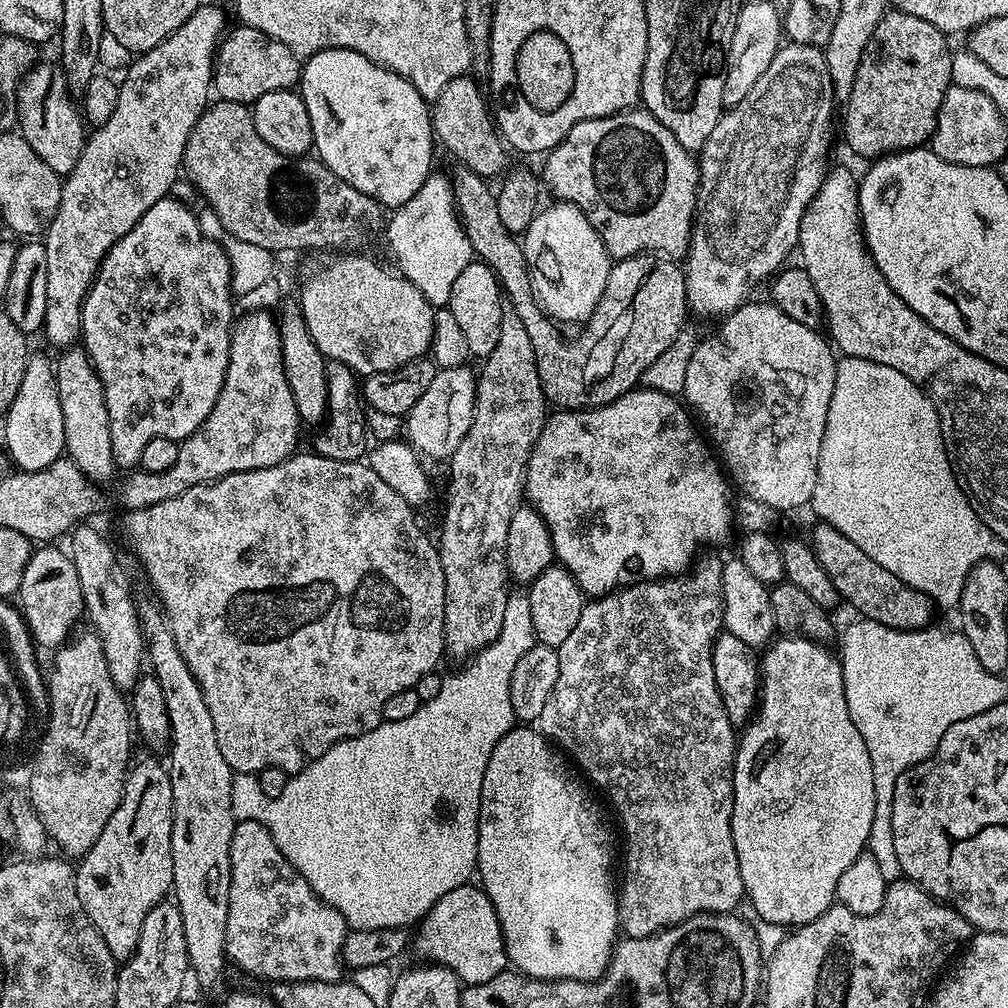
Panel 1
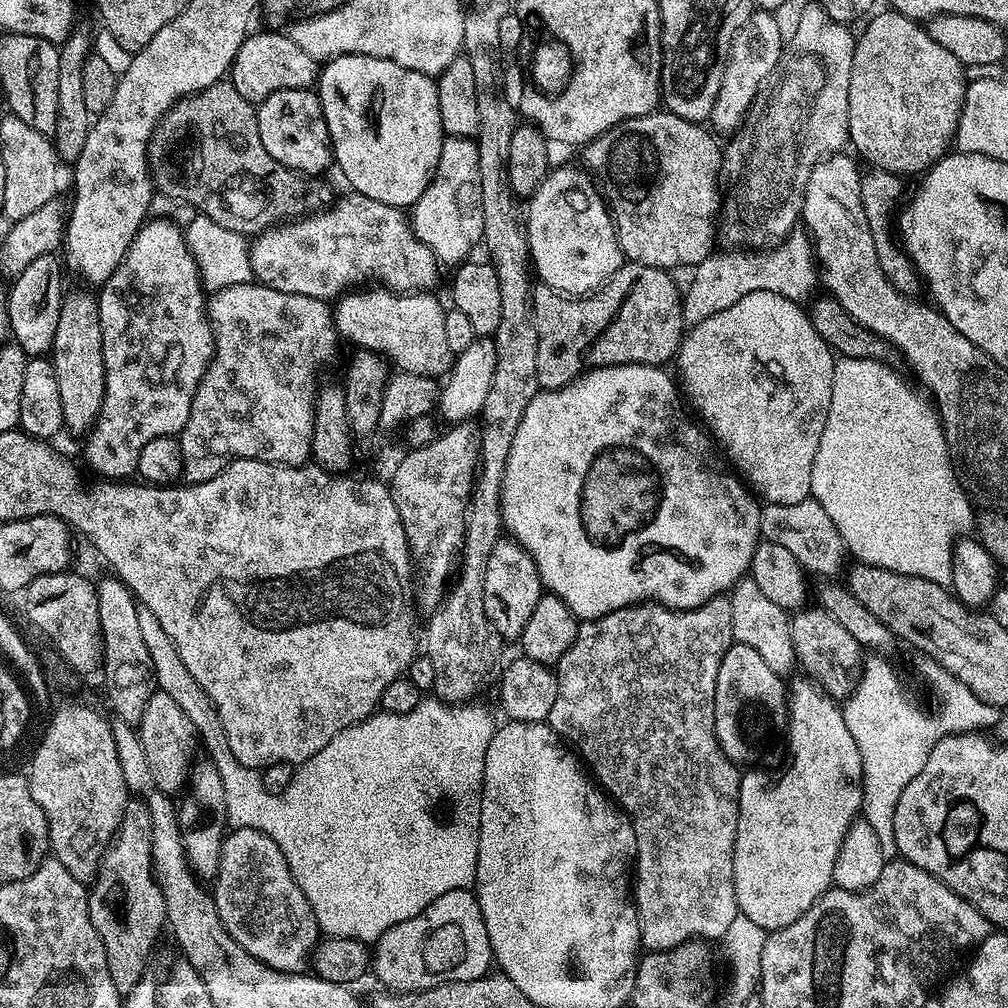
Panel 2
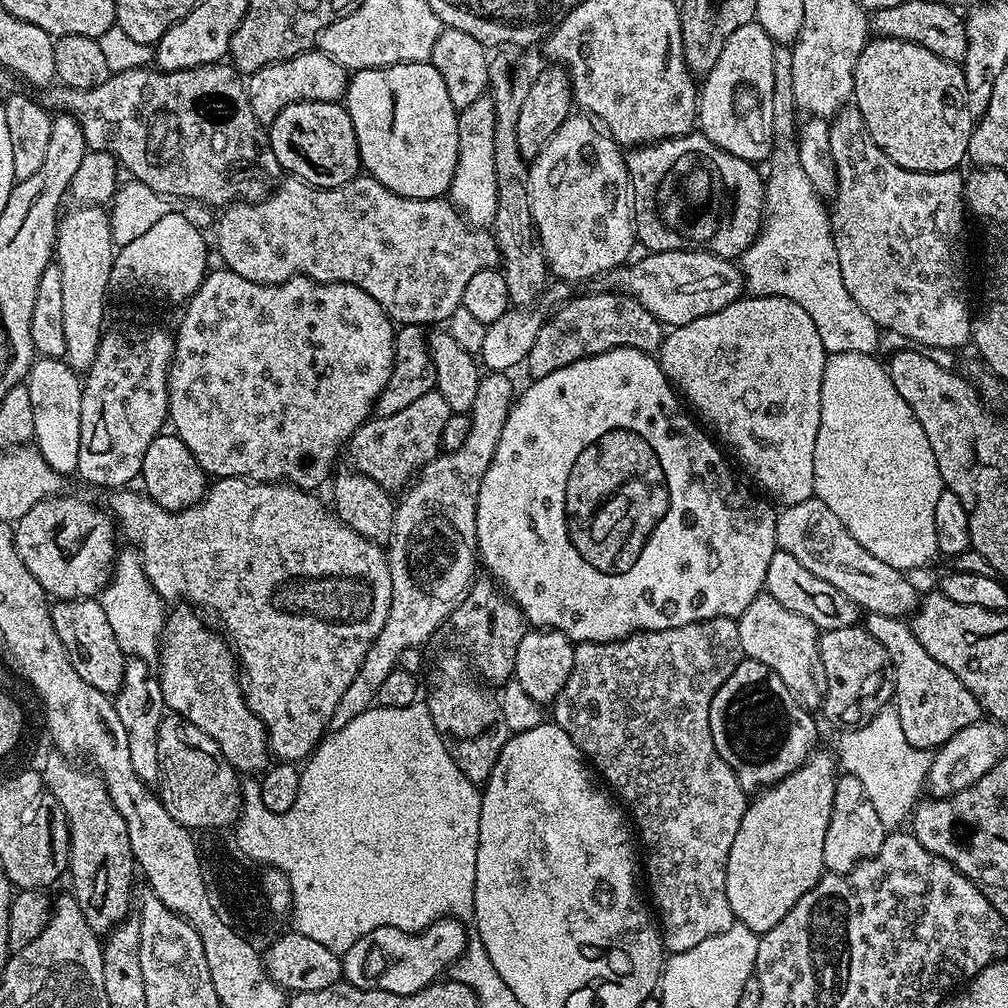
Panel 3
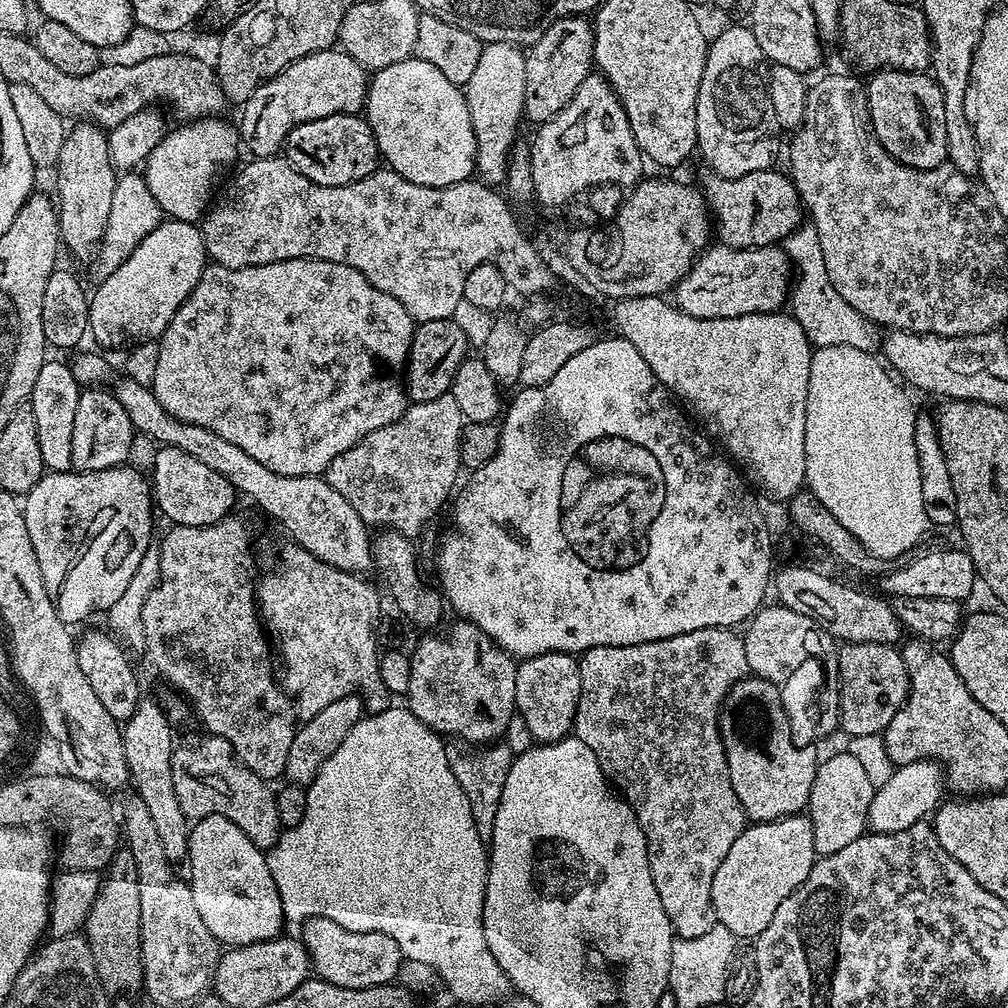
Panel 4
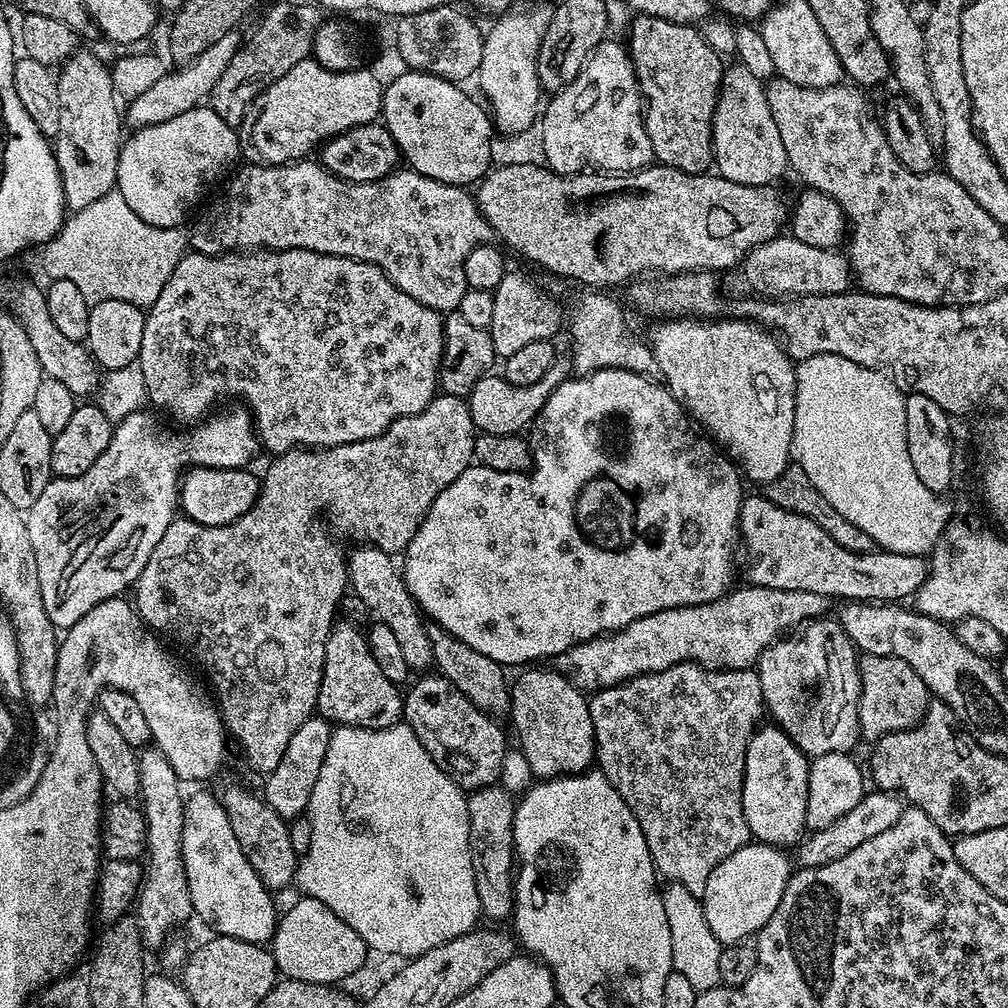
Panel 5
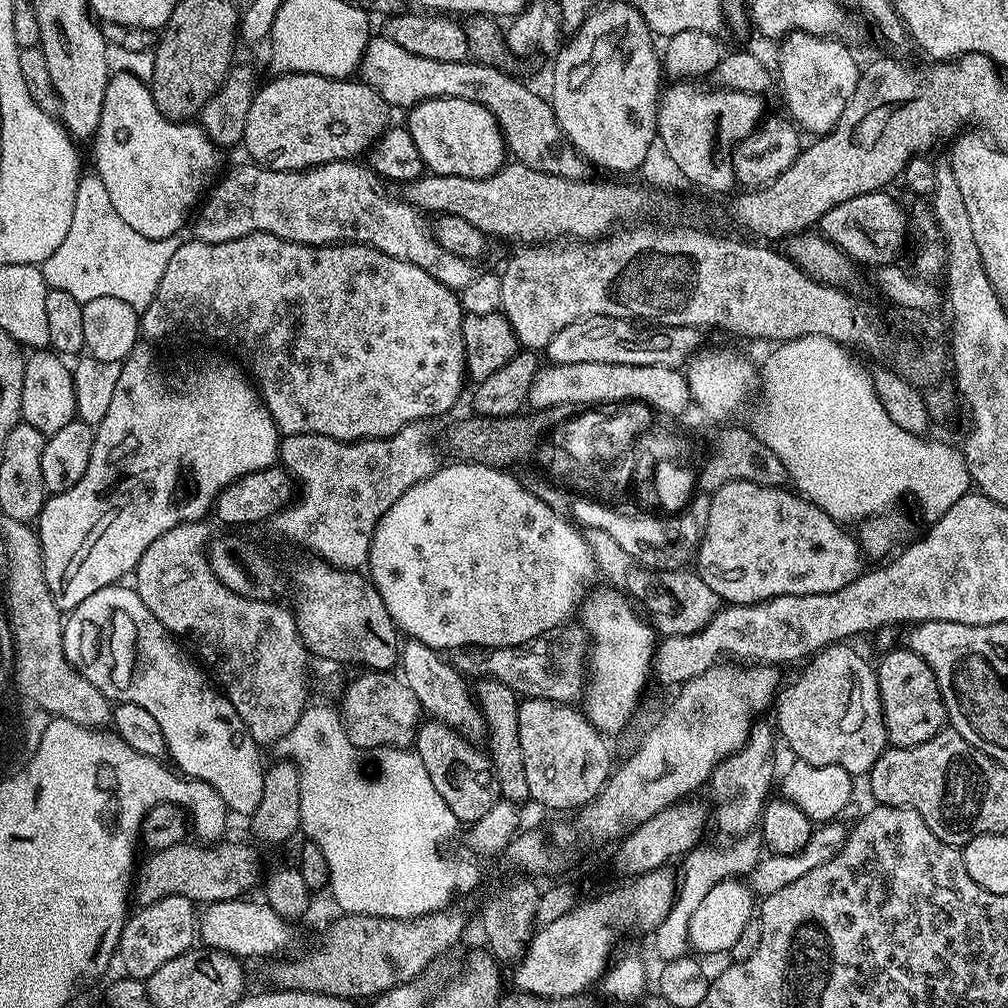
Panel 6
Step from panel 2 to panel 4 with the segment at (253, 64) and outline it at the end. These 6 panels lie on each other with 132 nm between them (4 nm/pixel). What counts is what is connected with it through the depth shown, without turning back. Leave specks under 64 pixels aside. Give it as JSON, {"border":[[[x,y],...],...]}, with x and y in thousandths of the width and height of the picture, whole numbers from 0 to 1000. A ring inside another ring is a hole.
{"border":[[[326,50],[308,54],[296,62],[292,62],[266,79],[240,105],[242,116],[236,119],[236,130],[241,146],[250,150],[251,156],[275,154],[282,146],[282,138],[292,129],[294,123],[312,121],[312,117],[327,117],[327,113],[353,113],[360,108],[365,97],[366,72],[354,60],[347,58],[340,50]]]}

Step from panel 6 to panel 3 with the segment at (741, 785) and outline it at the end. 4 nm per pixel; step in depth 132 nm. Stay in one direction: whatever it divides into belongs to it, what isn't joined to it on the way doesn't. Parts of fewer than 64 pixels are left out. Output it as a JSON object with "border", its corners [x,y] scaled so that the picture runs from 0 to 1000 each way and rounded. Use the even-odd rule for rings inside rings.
{"border":[[[709,611],[703,615],[665,625],[628,627],[619,635],[607,635],[603,639],[572,638],[569,645],[569,665],[565,665],[565,673],[562,673],[562,681],[558,681],[550,695],[550,703],[552,702],[550,716],[555,722],[562,724],[562,728],[565,728],[567,735],[579,747],[582,757],[603,773],[602,781],[625,803],[625,813],[633,826],[638,848],[639,845],[643,848],[643,865],[647,868],[647,889],[651,892],[652,899],[656,901],[655,909],[653,905],[653,913],[657,918],[659,939],[664,945],[685,942],[699,931],[708,931],[708,927],[716,927],[716,923],[720,923],[728,916],[724,895],[720,891],[720,855],[724,851],[724,839],[728,839],[728,827],[732,827],[732,819],[736,819],[736,808],[740,808],[744,794],[736,784],[730,766],[724,764],[724,760],[714,751],[708,740],[708,732],[704,728],[704,696],[708,696],[708,688],[712,681],[716,681],[716,677],[720,677],[724,669],[728,669],[737,651],[738,646],[732,633],[732,621],[730,615],[724,611]]]}

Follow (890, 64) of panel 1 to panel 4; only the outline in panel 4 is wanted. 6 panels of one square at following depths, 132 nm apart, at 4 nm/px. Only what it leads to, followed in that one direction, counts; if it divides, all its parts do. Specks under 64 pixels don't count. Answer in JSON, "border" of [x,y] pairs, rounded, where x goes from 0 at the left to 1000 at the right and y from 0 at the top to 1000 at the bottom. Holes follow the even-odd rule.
{"border":[[[878,67],[864,72],[859,86],[863,121],[867,125],[867,133],[888,159],[904,167],[929,167],[939,160],[938,105],[931,81],[925,78],[920,70],[896,71],[890,67]]]}

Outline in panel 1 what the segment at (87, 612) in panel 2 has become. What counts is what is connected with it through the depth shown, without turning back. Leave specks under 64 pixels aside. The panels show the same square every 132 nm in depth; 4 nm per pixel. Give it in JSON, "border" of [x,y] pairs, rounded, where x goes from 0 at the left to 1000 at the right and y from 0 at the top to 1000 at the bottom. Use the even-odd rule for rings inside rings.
{"border":[[[40,542],[26,558],[18,588],[18,602],[24,608],[24,616],[32,627],[37,640],[53,639],[72,630],[71,622],[78,611],[84,610],[81,577],[77,575],[77,565],[70,551],[56,542]]]}

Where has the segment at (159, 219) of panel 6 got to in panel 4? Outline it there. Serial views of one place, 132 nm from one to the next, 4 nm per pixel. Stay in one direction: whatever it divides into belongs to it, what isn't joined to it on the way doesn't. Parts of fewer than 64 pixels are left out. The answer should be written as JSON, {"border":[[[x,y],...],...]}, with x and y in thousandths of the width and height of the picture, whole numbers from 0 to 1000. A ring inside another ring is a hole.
{"border":[[[222,117],[191,119],[175,126],[179,127],[164,130],[153,145],[141,164],[141,174],[164,215],[194,220],[205,211],[211,197],[210,186],[222,163],[233,157],[234,146],[237,148],[240,140],[235,124],[225,123]]]}

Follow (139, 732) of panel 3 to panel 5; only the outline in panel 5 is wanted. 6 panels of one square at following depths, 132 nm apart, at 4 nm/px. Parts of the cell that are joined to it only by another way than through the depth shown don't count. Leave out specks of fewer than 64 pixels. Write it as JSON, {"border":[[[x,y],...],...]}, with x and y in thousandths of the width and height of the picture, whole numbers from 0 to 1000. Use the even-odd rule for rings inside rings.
{"border":[[[144,741],[138,747],[137,761],[139,763],[137,794],[141,799],[143,813],[147,814],[145,838],[147,861],[145,857],[139,888],[133,898],[133,912],[139,921],[139,930],[143,932],[144,938],[148,941],[155,939],[158,941],[168,932],[166,929],[178,917],[185,916],[192,909],[188,879],[186,875],[185,859],[182,857],[181,847],[182,808],[185,790],[184,787],[179,787],[181,775],[175,770],[173,761],[166,754],[165,748],[159,746],[158,742]]]}

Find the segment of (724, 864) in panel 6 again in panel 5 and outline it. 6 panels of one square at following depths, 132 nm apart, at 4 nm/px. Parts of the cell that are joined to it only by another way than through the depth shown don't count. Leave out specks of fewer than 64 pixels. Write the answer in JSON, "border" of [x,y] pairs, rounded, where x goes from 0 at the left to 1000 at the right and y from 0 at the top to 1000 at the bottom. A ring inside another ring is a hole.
{"border":[[[664,876],[662,880],[658,882],[657,888],[661,899],[661,913],[665,915],[668,961],[685,970],[685,978],[688,978],[691,986],[711,979],[714,976],[712,950],[716,938],[708,923],[704,923],[704,915],[700,915],[695,890],[676,877]]]}

